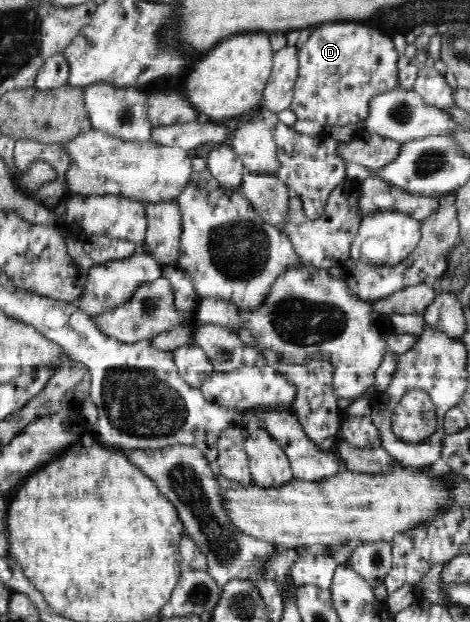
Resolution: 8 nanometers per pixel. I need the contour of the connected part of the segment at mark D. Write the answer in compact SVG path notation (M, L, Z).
M335 21L329 23L320 23L314 26L307 41L301 48L298 49L298 77L294 86L294 94L291 102L290 109L295 112L297 120L315 120L317 124L324 127L327 126L345 126L355 122L361 122L369 116L369 100L377 94L389 92L395 88L399 88L397 82L397 50L393 45L393 39L381 31L363 25L361 22L342 22Z

